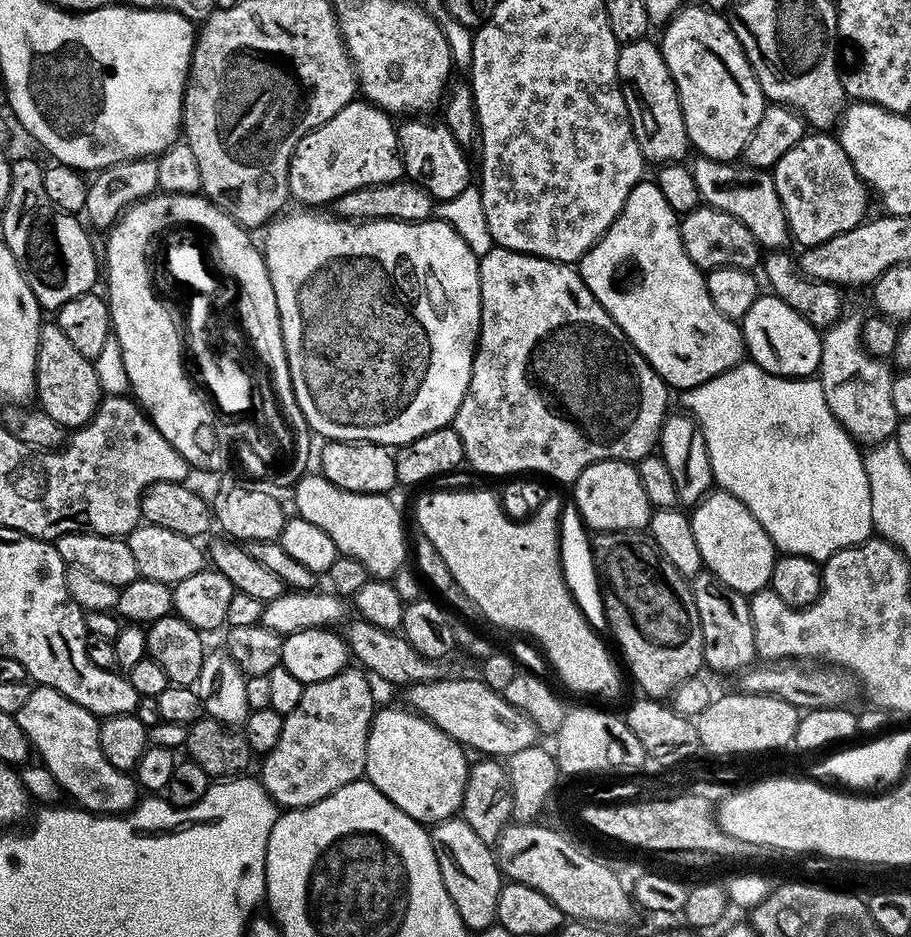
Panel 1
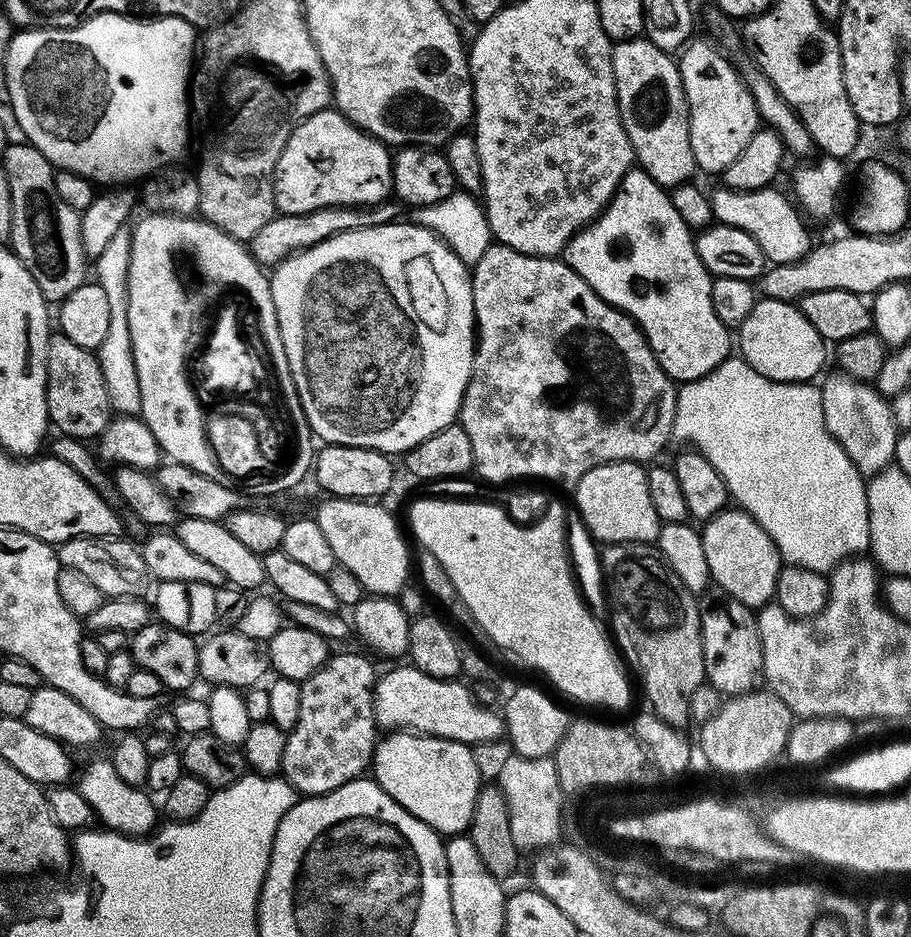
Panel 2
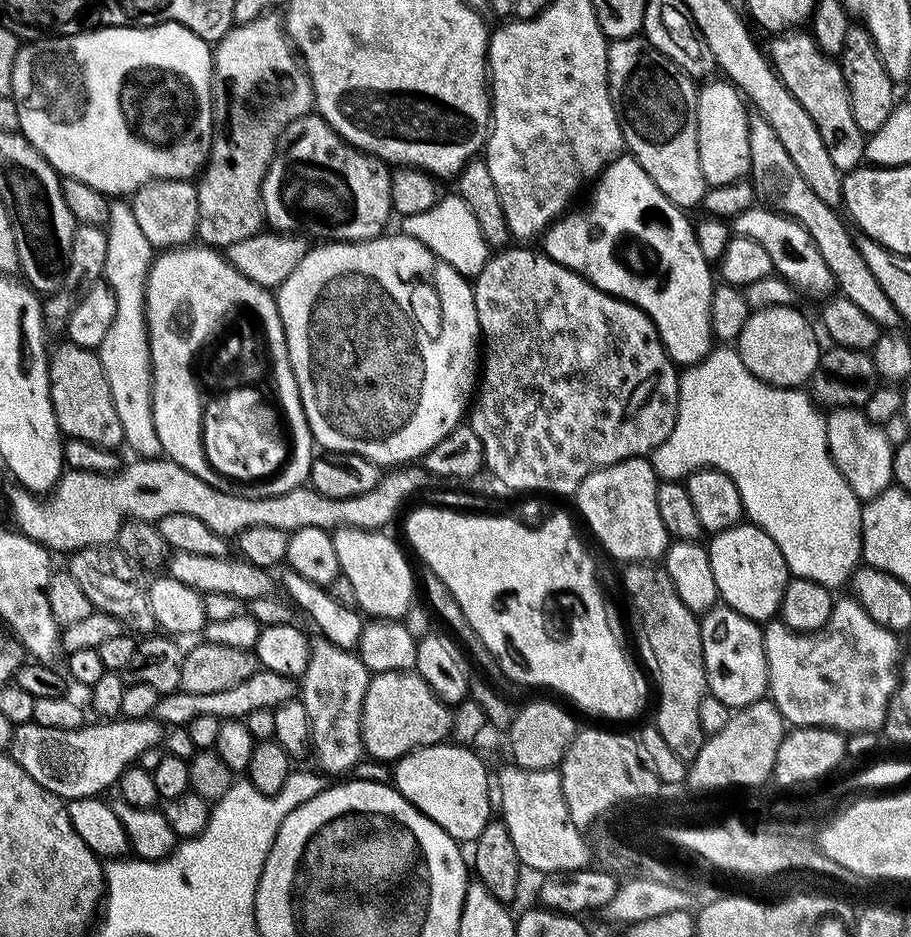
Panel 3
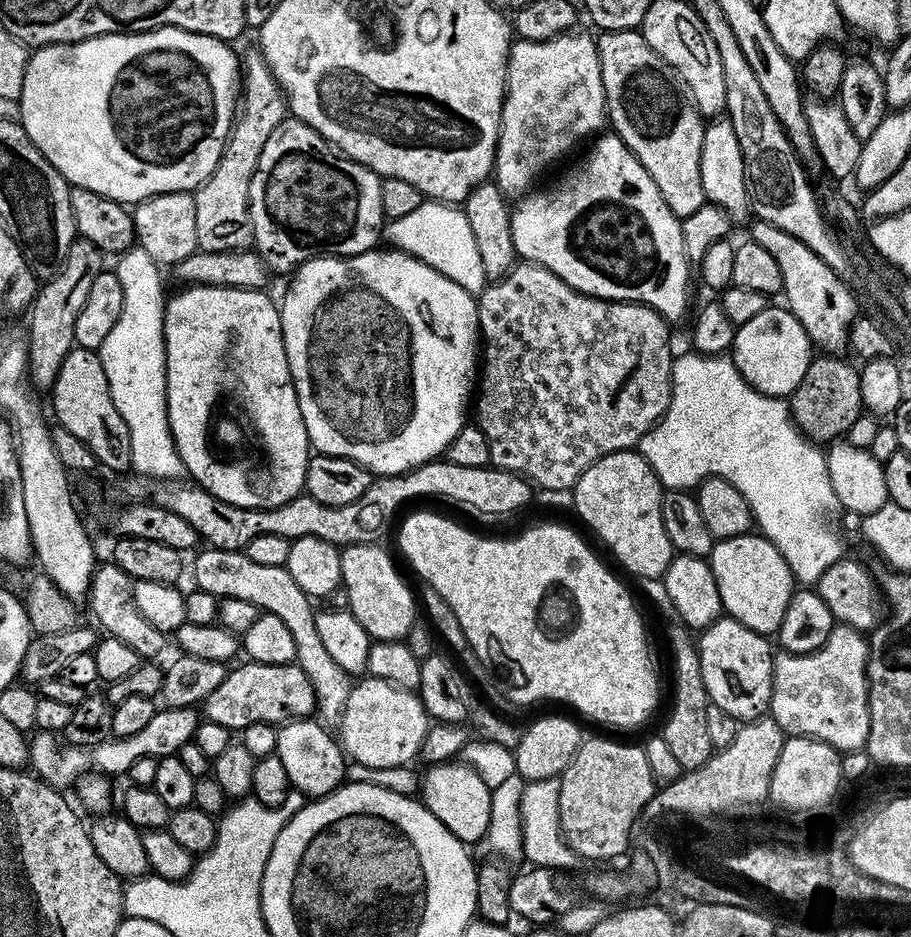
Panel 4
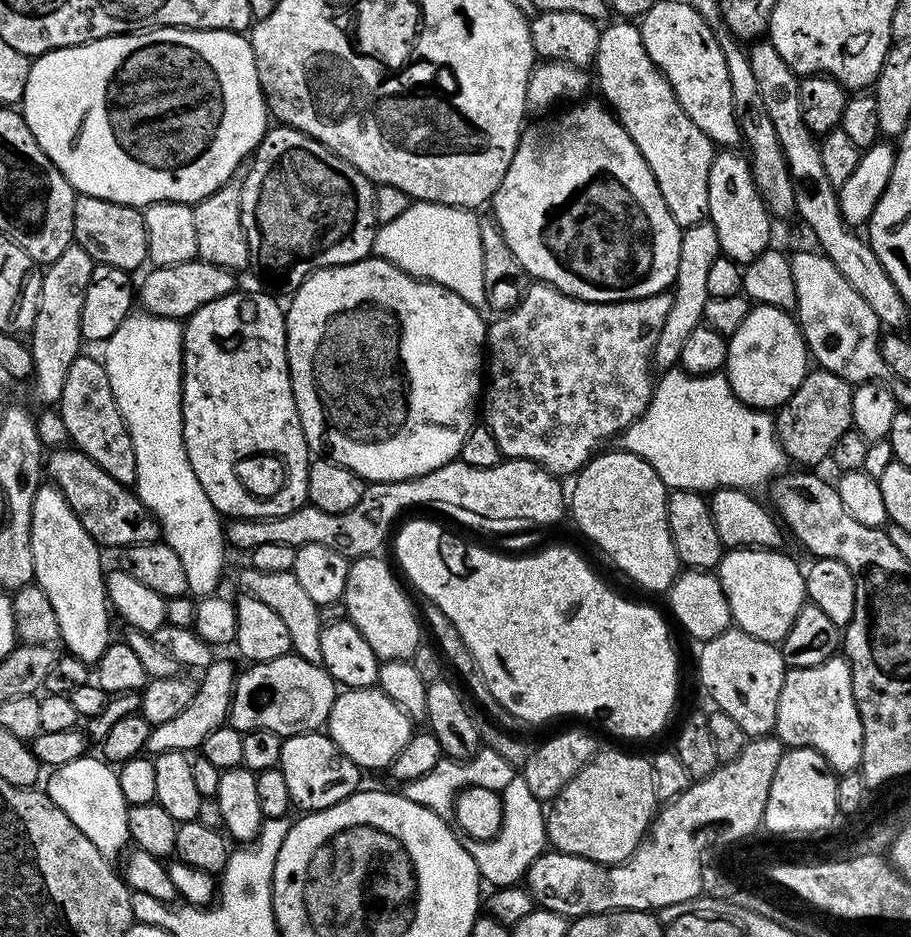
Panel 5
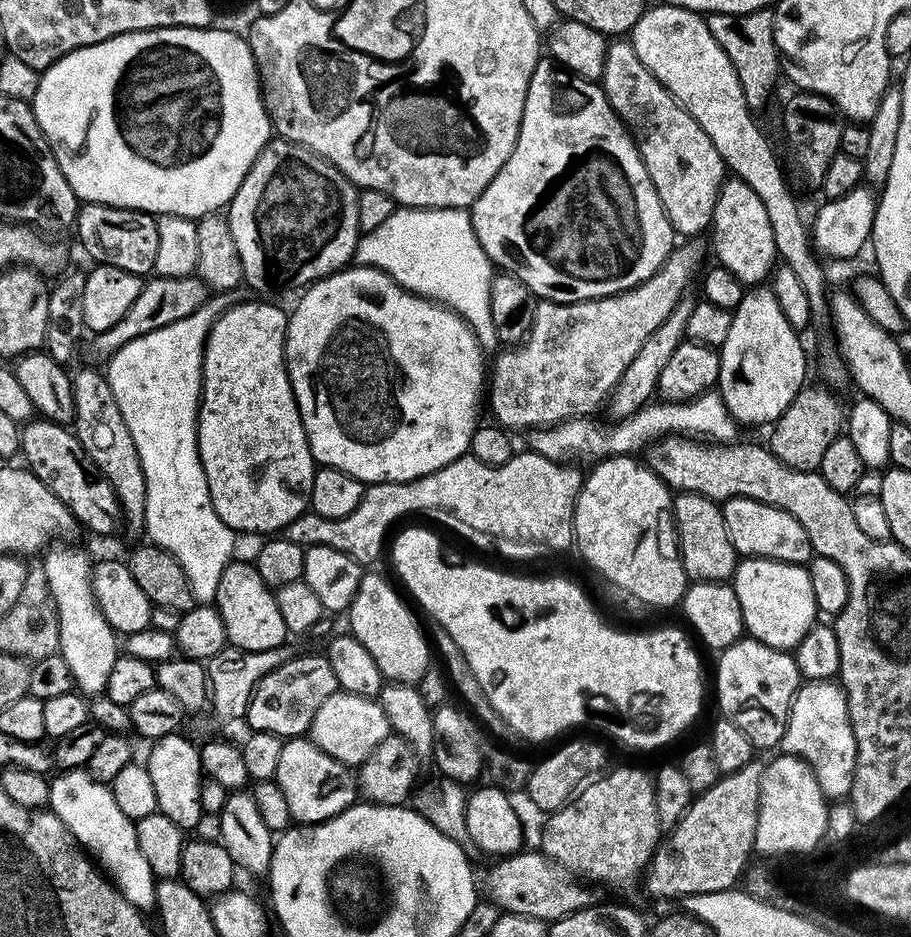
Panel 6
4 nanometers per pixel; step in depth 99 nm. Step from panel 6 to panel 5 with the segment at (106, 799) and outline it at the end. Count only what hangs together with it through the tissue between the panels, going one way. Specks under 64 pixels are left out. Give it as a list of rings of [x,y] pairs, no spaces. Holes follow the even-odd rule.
[[[86,754],[74,762],[66,762],[66,766],[51,769],[52,777],[48,780],[46,791],[48,796],[98,846],[104,856],[115,857],[115,852],[123,853],[129,847],[128,809],[130,805],[122,798],[122,786],[118,786],[117,769],[107,760],[96,754]]]

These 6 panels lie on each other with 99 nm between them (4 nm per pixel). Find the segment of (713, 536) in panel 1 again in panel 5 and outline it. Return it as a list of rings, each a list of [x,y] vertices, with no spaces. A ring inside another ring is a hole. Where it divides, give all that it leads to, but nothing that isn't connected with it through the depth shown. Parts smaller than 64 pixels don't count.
[[[734,548],[725,551],[718,565],[720,585],[732,611],[732,624],[767,644],[779,645],[790,634],[798,610],[806,603],[804,572],[784,550]]]

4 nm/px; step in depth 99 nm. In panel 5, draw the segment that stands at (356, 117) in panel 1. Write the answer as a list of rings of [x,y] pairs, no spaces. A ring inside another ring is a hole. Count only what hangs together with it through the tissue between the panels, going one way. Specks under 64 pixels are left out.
[[[272,126],[264,133],[260,139],[260,145],[256,147],[254,155],[251,157],[250,163],[247,165],[246,171],[243,173],[244,184],[239,185],[240,189],[240,213],[242,214],[242,226],[246,230],[246,242],[250,250],[250,258],[248,263],[251,271],[256,271],[256,276],[269,289],[275,290],[277,293],[285,292],[291,294],[295,292],[298,286],[302,286],[302,282],[312,272],[318,271],[319,268],[337,268],[343,264],[353,264],[359,260],[369,259],[372,252],[372,243],[376,237],[376,215],[374,214],[374,194],[376,189],[366,174],[362,174],[354,166],[350,166],[350,162],[346,162],[337,152],[332,152],[322,142],[318,142],[314,138],[310,138],[305,132],[300,132],[296,128],[287,126]]]

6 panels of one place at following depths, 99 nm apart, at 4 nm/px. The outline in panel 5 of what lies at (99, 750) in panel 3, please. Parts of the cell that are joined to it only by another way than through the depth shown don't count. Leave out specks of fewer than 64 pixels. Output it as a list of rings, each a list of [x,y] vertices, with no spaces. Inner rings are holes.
[[[213,659],[212,664],[203,669],[199,677],[198,687],[194,698],[190,698],[190,706],[182,710],[182,714],[177,714],[170,718],[170,722],[162,722],[155,725],[148,739],[147,751],[152,754],[161,752],[182,752],[185,754],[199,749],[201,742],[214,730],[218,730],[228,720],[228,711],[232,709],[232,695],[236,689],[236,679],[238,668],[235,668],[228,660]]]

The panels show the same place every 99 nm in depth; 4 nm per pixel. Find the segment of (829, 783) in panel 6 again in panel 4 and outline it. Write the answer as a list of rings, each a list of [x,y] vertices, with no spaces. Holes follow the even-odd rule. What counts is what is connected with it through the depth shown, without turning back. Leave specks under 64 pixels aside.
[[[837,623],[830,638],[810,654],[775,653],[770,715],[788,736],[809,736],[845,754],[863,749],[870,734],[868,642],[865,633]]]

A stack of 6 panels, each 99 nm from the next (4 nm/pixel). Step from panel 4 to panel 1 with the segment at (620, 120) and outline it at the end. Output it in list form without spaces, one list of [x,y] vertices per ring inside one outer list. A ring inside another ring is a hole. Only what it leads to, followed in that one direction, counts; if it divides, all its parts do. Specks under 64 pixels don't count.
[[[651,39],[630,40],[620,44],[618,54],[618,78],[620,89],[626,102],[626,110],[630,114],[630,122],[634,130],[634,138],[642,150],[645,161],[649,165],[674,164],[685,159],[684,155],[690,152],[688,135],[686,134],[686,122],[682,122],[682,106],[678,102],[678,90],[670,78],[670,70],[660,53],[659,43]]]

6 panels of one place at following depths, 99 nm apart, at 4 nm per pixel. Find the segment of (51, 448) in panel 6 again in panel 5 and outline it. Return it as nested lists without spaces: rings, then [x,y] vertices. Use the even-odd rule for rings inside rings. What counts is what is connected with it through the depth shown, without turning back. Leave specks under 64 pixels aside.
[[[75,446],[53,447],[46,456],[46,476],[63,494],[78,522],[105,549],[123,550],[135,544],[154,544],[161,539],[160,524],[129,485],[120,484],[94,458]]]

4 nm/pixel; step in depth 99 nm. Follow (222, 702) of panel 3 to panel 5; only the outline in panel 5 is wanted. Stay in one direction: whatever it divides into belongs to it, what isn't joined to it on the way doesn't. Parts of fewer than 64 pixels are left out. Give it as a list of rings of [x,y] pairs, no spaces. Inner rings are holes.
[[[289,654],[282,658],[267,660],[264,664],[252,662],[247,667],[248,669],[245,672],[243,669],[236,679],[236,689],[232,695],[232,709],[228,711],[228,720],[233,728],[243,733],[270,730],[283,738],[315,732],[327,725],[328,715],[338,695],[338,685],[323,664],[315,664],[301,656]]]

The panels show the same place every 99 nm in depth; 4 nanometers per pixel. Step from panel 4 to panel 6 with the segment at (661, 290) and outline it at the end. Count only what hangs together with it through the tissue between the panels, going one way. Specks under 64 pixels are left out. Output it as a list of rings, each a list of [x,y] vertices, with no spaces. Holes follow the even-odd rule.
[[[541,58],[536,63],[534,74],[530,78],[530,86],[526,94],[526,106],[522,110],[522,122],[518,130],[518,138],[510,158],[494,174],[494,178],[482,190],[480,197],[470,206],[472,225],[470,231],[474,239],[480,243],[489,260],[501,272],[514,274],[532,291],[533,297],[540,300],[552,300],[556,304],[577,304],[583,300],[601,300],[603,296],[616,296],[619,292],[630,290],[646,278],[650,278],[666,262],[674,247],[674,233],[664,213],[662,202],[650,182],[646,166],[642,162],[636,141],[628,131],[618,113],[610,106],[603,87],[591,80],[583,80],[574,72],[569,72],[551,58]]]

